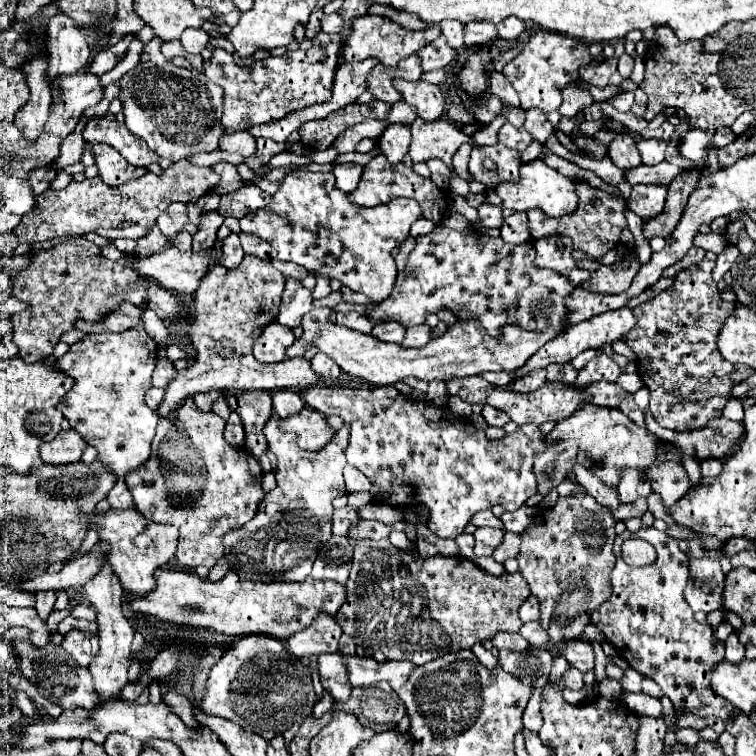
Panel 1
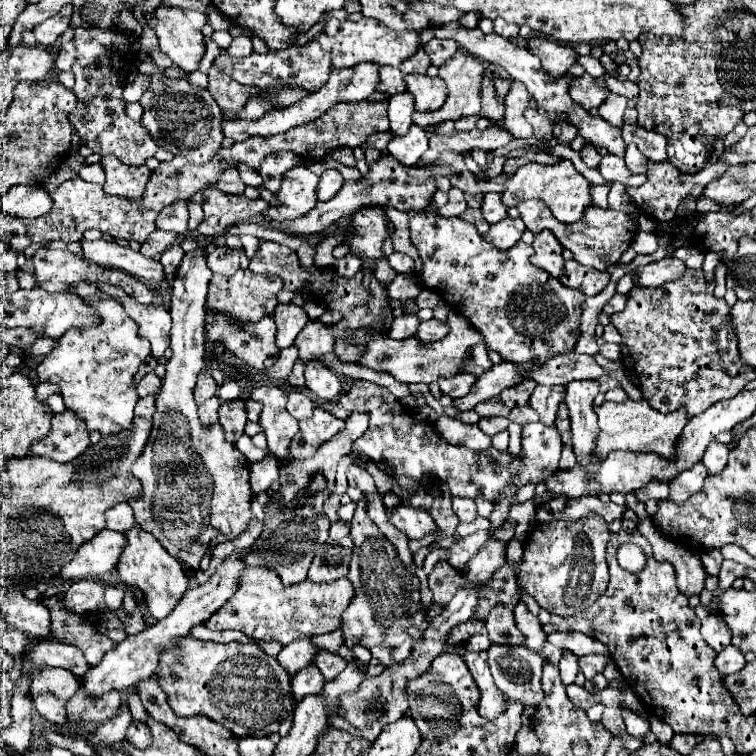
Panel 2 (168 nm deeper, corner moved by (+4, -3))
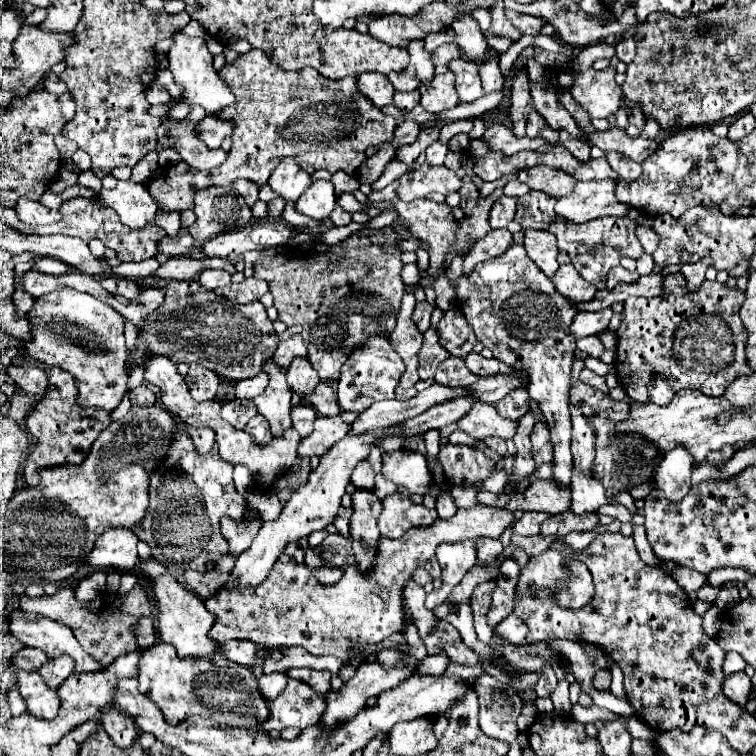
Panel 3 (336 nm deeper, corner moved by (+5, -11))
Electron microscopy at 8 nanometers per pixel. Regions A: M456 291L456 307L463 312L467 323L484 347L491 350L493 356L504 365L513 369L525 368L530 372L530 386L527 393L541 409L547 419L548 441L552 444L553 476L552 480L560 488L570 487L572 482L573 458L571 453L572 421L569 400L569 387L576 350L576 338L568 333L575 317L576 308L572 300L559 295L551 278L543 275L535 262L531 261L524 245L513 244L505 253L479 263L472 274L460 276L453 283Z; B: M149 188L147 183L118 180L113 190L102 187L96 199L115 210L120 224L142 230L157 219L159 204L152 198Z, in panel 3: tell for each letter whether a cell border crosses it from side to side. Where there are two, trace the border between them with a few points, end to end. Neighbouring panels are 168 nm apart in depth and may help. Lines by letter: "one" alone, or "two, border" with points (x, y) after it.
A: one
B: one

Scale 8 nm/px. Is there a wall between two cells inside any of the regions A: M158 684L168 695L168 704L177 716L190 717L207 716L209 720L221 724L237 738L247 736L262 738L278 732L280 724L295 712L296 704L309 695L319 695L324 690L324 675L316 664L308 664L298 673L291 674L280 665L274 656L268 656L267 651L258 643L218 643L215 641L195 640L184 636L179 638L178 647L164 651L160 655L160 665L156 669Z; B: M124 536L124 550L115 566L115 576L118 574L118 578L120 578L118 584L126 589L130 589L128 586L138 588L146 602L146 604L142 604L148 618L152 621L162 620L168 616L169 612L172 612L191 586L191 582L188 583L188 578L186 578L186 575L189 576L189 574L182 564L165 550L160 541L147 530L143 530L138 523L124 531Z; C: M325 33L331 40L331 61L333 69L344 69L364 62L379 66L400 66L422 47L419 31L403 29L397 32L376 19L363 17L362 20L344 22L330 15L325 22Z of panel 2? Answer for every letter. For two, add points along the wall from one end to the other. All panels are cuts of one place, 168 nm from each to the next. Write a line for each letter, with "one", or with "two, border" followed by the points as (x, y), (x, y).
A: two, border (293, 674), (291, 677), (291, 692), (296, 703)
B: one
C: one

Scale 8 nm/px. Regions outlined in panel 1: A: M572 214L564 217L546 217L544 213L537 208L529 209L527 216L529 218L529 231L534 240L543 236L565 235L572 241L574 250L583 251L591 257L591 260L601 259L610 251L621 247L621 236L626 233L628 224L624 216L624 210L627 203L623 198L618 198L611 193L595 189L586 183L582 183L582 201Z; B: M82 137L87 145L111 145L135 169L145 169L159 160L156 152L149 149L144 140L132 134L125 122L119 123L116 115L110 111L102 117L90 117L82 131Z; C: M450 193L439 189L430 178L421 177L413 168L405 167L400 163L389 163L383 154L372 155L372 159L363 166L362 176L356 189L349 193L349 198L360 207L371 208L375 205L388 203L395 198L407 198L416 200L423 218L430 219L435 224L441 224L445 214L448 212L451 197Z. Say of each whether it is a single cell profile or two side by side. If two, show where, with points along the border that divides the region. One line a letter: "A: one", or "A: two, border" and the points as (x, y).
A: one
B: one
C: one

